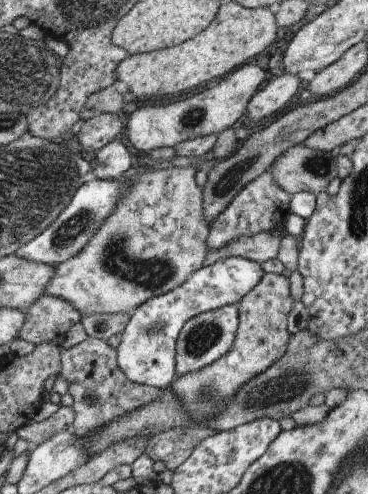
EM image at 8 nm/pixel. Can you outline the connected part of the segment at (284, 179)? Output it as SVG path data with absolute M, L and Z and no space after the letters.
M303 143L275 158L268 170L273 180L290 195L301 191L321 194L339 172L335 153L311 150Z

